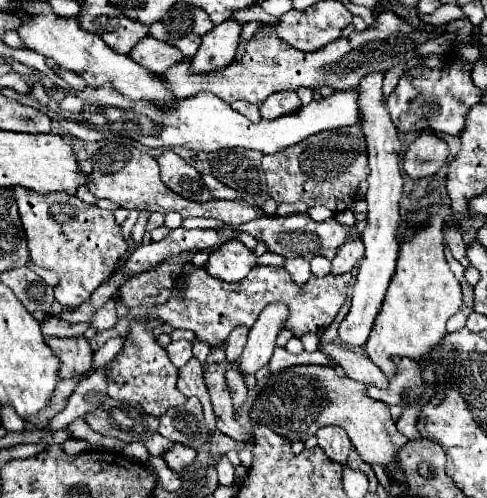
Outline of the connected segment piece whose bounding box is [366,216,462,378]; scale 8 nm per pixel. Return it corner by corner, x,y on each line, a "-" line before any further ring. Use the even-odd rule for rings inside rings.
432,216
426,224
418,224
414,232
410,228
400,242
396,272
366,342
368,358
374,360
386,378
396,372
392,356
420,360
442,340
442,336
446,336
448,318
460,310
462,290
444,258
444,246
444,220
440,216

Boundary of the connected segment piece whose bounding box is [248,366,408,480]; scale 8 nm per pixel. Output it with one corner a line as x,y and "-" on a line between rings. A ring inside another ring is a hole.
292,366
270,374
248,416
254,424
266,424
272,432
300,442
306,442
308,436
314,436
320,428
336,424
346,430
352,446
364,462
388,466
390,478
402,478
400,468
394,464
394,456
408,442
408,438
396,430
388,404
364,396
364,384
346,376
340,378
332,366

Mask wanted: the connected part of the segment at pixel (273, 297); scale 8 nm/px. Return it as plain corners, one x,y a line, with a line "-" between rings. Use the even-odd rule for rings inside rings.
186,264
184,272
188,276
182,288
182,294
178,294
178,286
180,286
180,278
178,278
170,300
162,306
156,306
158,316
174,328
192,330
200,340
208,342
210,346
222,344
236,326
252,328
260,310
268,306
268,302
278,302
278,300
288,304
290,318
286,328
290,328
296,336
304,336
308,332
322,334
322,330
332,324
338,310
342,308
348,294
348,284
352,280
352,274
342,274
342,276
328,274
324,278
312,276
304,286
298,286
292,282
286,268
276,268
276,266
252,268
248,278
234,284
216,280
208,276
204,268
194,268
192,264

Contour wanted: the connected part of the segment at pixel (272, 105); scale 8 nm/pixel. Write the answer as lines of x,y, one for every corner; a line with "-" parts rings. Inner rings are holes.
276,92
276,96
268,96
268,100
260,104
264,120
276,120
278,116
298,112
298,108
302,108
302,102
296,92

